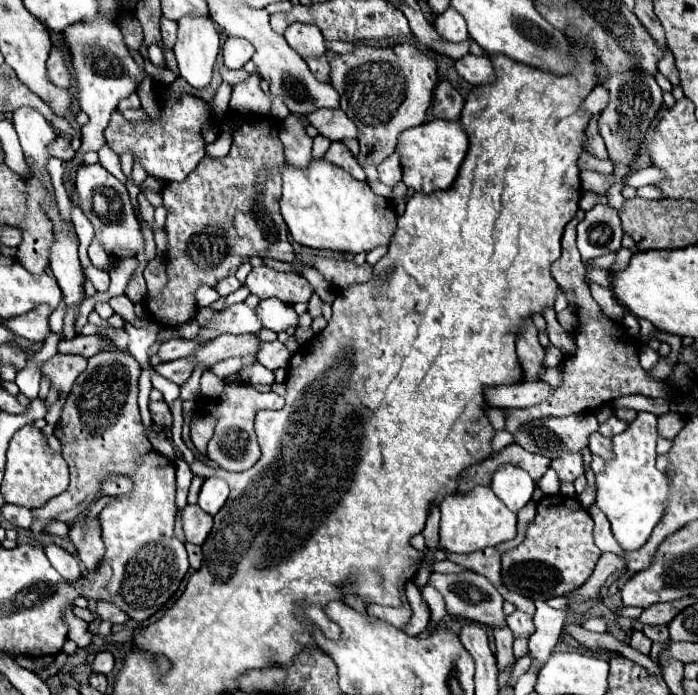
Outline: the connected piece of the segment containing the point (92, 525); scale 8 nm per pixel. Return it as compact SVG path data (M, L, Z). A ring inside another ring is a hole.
M93 516L93 518L75 522L69 530L69 538L73 540L73 544L77 548L77 556L79 556L81 564L87 570L93 570L105 552L101 532L99 532L99 518Z

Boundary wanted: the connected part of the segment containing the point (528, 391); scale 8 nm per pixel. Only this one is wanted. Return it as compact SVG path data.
M517 382L505 386L487 386L485 400L495 408L529 408L541 404L553 388L547 382Z

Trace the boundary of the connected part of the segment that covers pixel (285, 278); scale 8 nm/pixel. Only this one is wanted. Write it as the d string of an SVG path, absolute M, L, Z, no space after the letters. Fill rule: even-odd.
M265 264L255 266L247 276L247 286L251 294L259 298L279 298L285 304L309 302L315 288L295 272L277 272Z

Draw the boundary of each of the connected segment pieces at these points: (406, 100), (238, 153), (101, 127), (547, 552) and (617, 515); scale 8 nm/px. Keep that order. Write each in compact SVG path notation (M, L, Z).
M355 44L353 52L337 54L331 60L331 84L341 96L341 110L357 122L361 132L359 162L365 166L383 162L395 150L397 138L405 130L425 122L439 76L435 60L415 44Z
M247 118L233 134L231 152L225 158L217 160L205 156L183 182L165 184L161 194L167 208L165 230L169 236L167 284L158 297L146 302L157 322L169 328L179 328L193 320L197 314L197 288L203 284L213 288L225 276L235 274L251 256L285 262L295 260L289 230L279 212L281 177L259 174L264 167L283 164L279 124L275 128L269 120Z
M101 14L93 22L73 24L65 28L65 40L71 50L73 68L75 68L75 86L77 86L77 102L83 112L89 114L89 122L81 128L83 144L77 151L75 158L65 163L65 172L75 169L82 164L83 154L89 150L99 150L105 146L105 128L109 124L111 112L117 108L117 102L143 82L143 70L130 56L123 34L117 22L103 18Z
M565 494L543 496L537 502L537 516L529 524L525 540L517 548L503 552L501 576L511 592L531 600L549 600L555 596L567 596L585 584L599 556L601 550L593 540L593 518L579 500Z
M639 412L623 434L611 438L613 458L605 462L605 470L595 474L597 478L597 506L611 522L613 536L623 550L639 550L651 536L653 528L665 516L669 506L669 480L667 474L655 466L655 440L657 440L657 416L651 412Z

